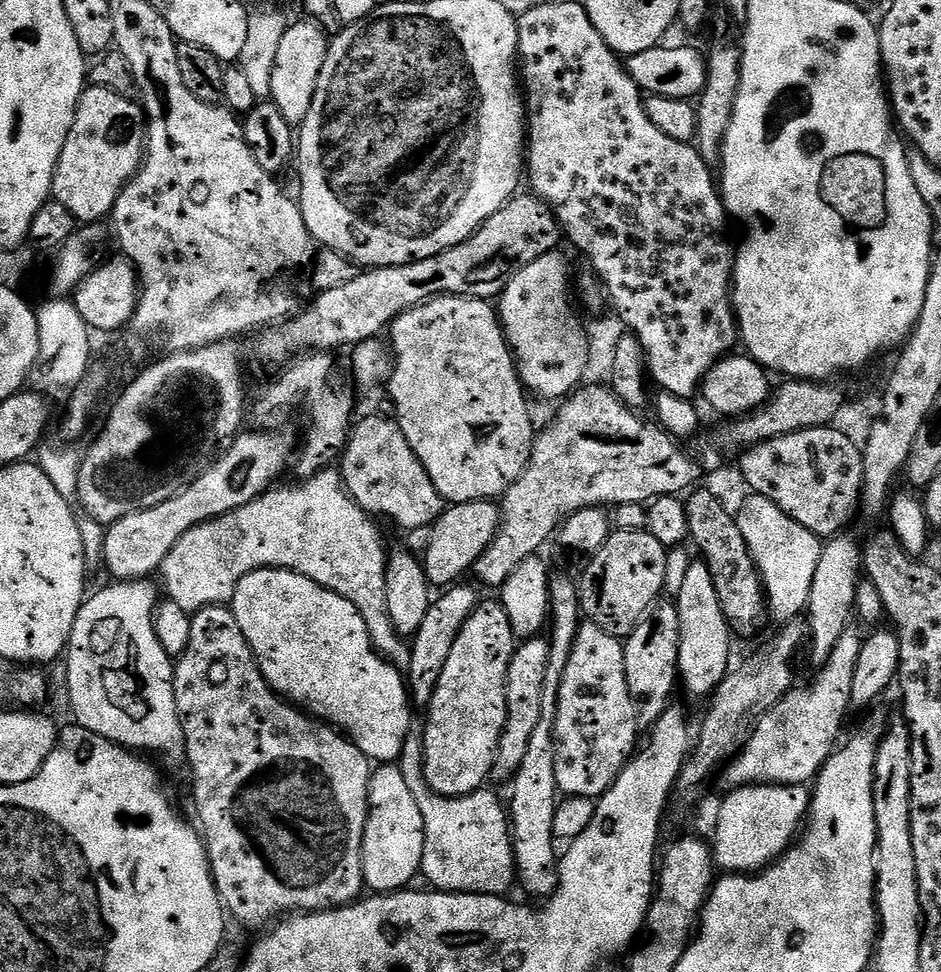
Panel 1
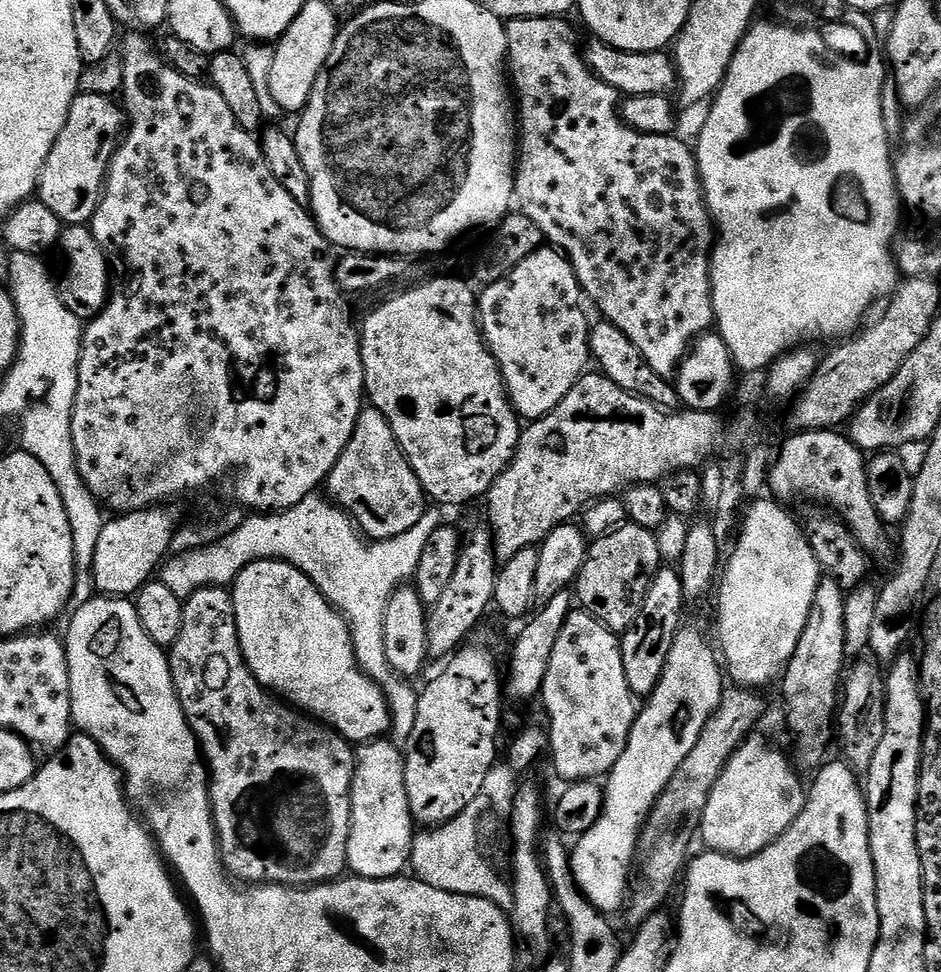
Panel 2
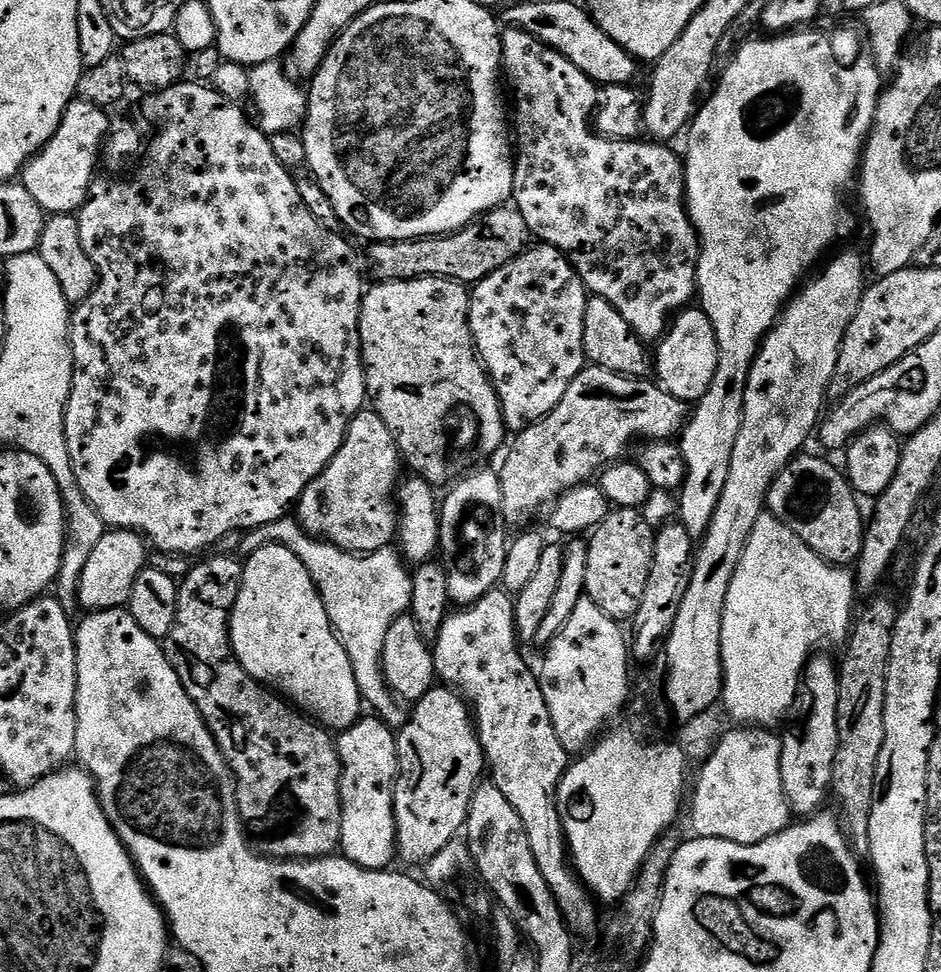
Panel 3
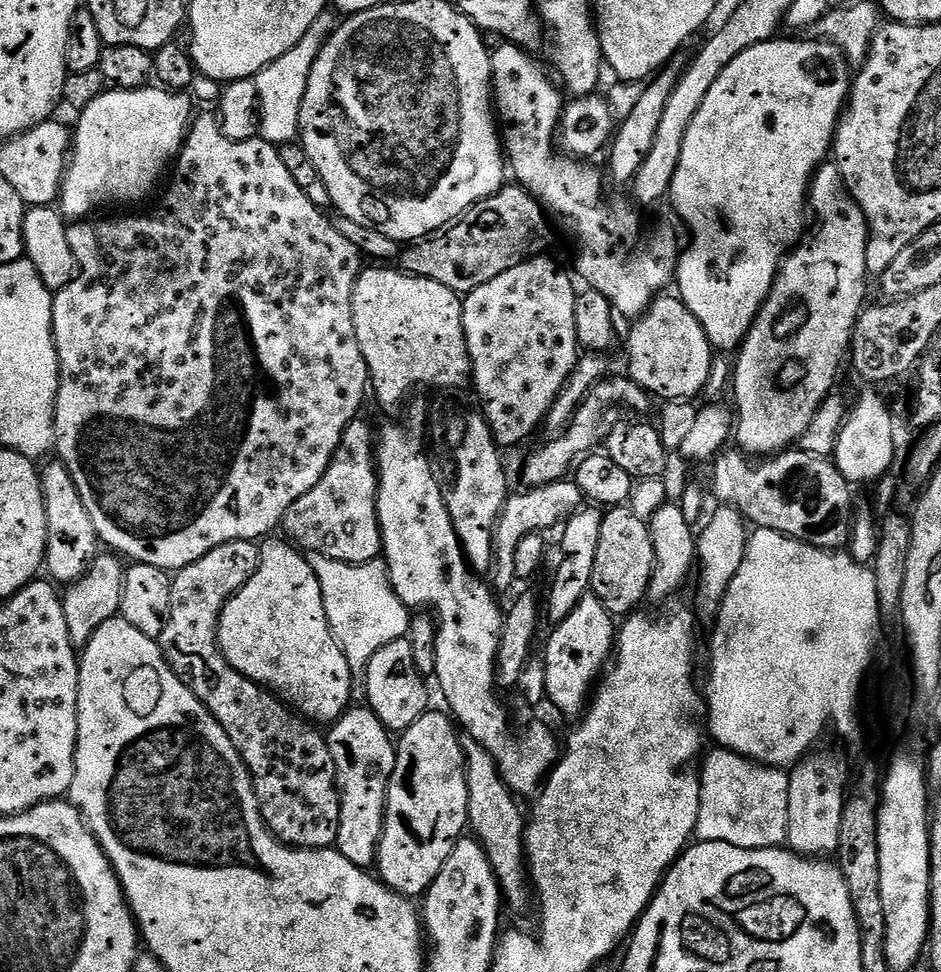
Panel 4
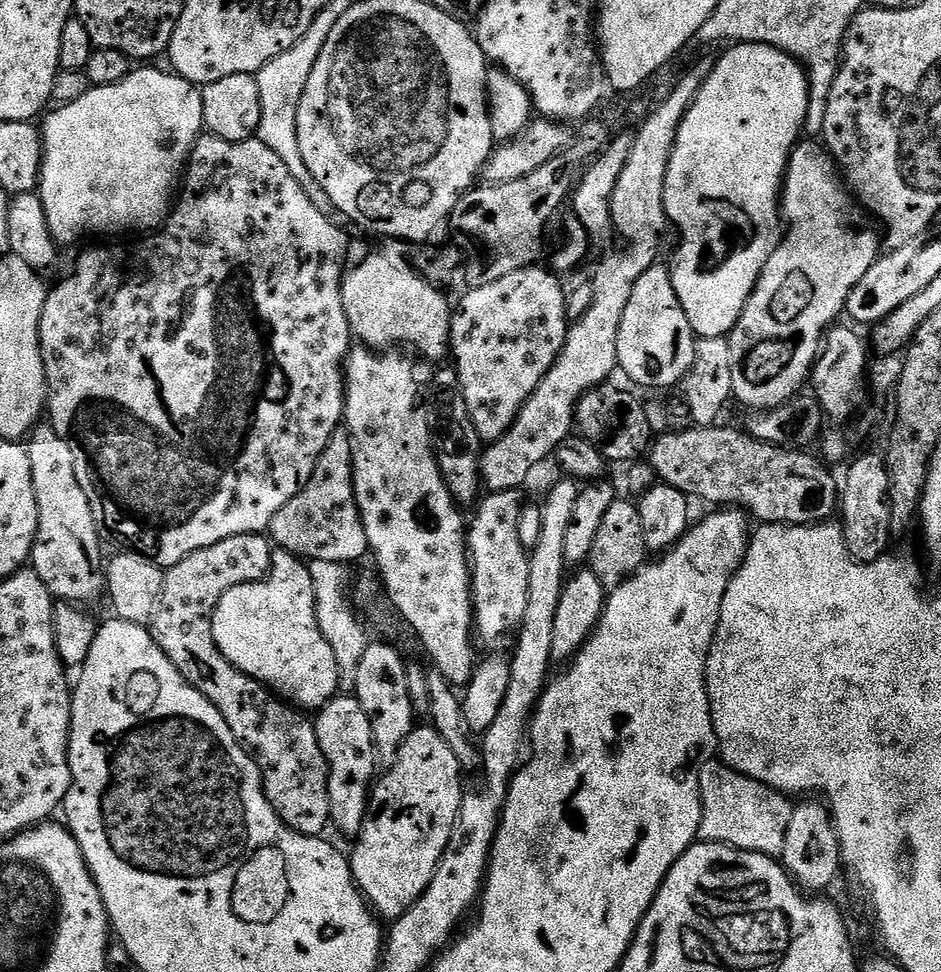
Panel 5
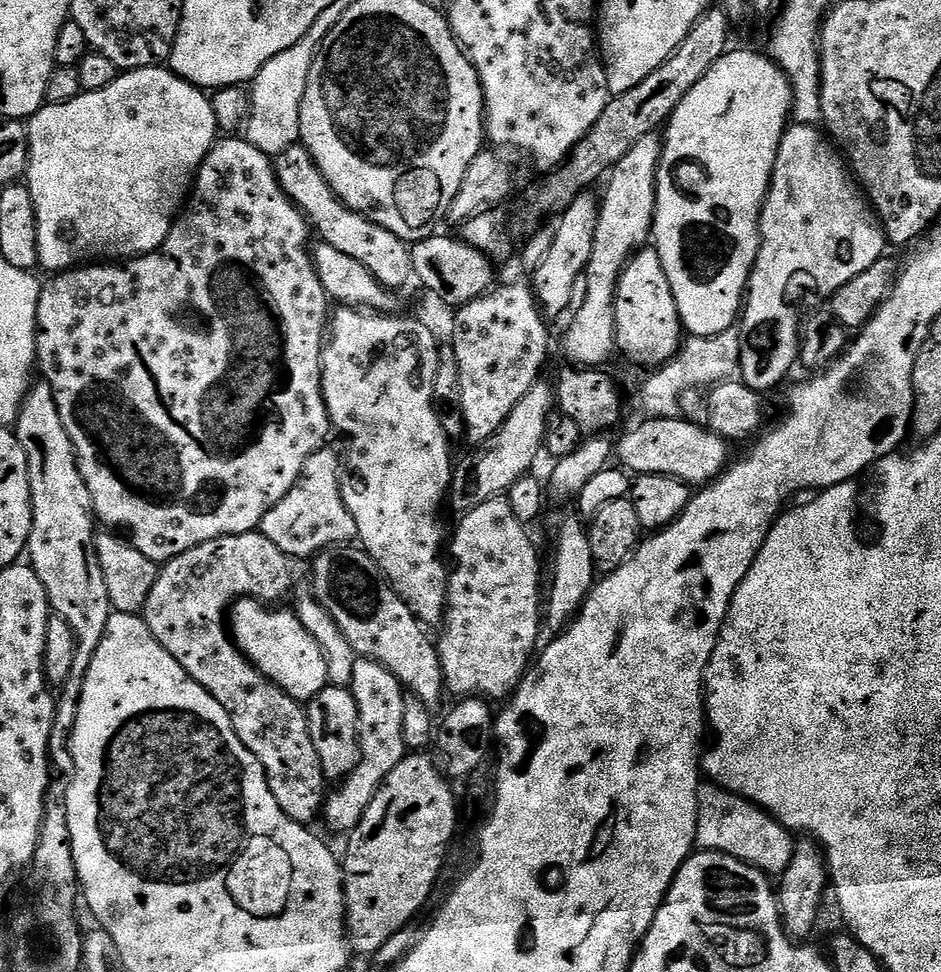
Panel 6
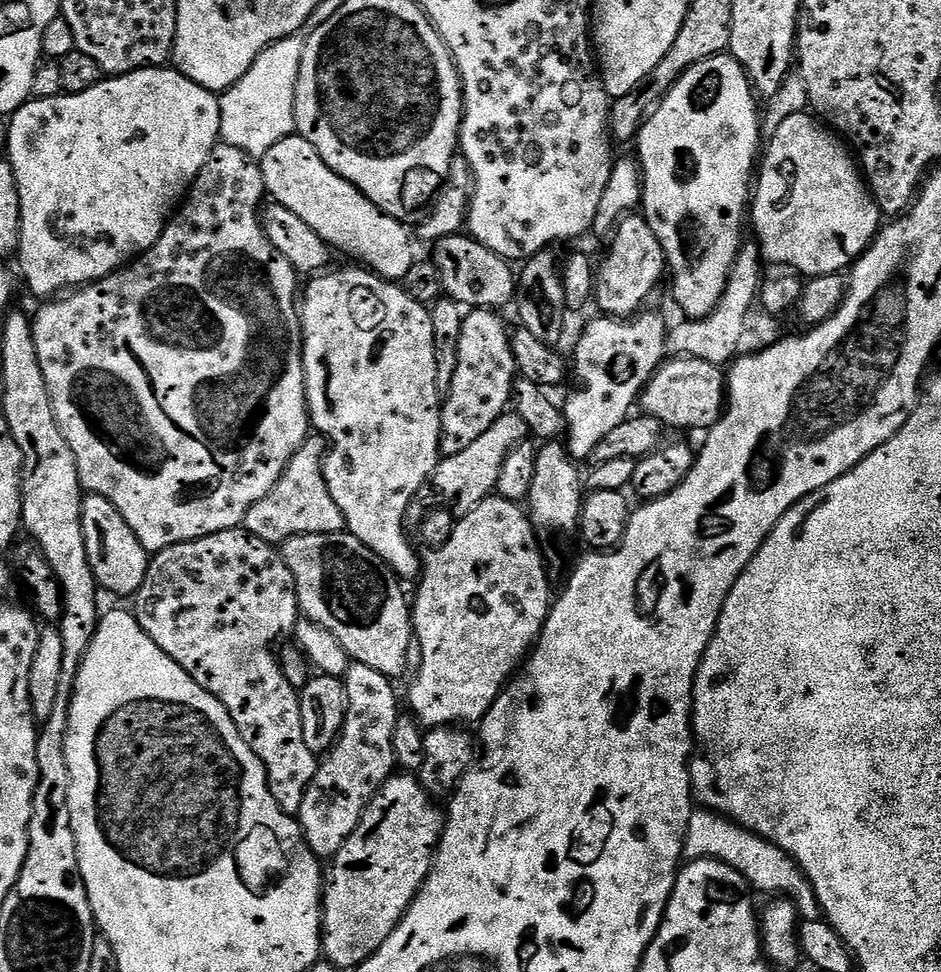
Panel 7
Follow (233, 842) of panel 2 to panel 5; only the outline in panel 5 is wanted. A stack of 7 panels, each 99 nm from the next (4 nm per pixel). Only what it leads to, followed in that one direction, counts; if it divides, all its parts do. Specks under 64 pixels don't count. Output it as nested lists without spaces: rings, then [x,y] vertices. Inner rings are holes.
[[[247,532],[226,538],[222,542],[214,542],[214,546],[206,546],[202,550],[194,550],[182,562],[164,573],[164,589],[160,595],[160,604],[152,615],[150,631],[154,642],[174,662],[180,673],[194,685],[208,701],[226,718],[226,726],[234,734],[238,743],[248,749],[256,765],[260,767],[260,776],[264,780],[264,793],[274,806],[274,810],[295,832],[303,836],[320,836],[323,828],[329,827],[330,798],[328,797],[328,763],[318,746],[316,725],[308,720],[303,711],[283,701],[275,692],[240,672],[218,650],[212,633],[212,615],[226,590],[234,590],[234,586],[252,584],[255,580],[263,580],[272,565],[273,545],[267,535],[258,532]]]

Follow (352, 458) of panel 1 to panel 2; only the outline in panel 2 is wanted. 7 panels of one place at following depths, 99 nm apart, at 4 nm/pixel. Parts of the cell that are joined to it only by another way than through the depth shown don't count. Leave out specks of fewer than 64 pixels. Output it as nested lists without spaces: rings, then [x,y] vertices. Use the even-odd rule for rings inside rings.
[[[371,406],[365,407],[357,418],[346,450],[334,462],[334,470],[330,470],[327,488],[327,499],[347,512],[352,523],[372,542],[406,534],[426,510],[424,487],[418,482],[418,474],[414,474],[406,454],[398,446],[390,422]]]

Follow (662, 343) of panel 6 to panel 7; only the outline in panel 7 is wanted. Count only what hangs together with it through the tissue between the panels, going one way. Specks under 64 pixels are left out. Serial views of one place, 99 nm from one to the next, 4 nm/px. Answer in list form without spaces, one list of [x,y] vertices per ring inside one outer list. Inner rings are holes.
[[[633,214],[624,217],[619,224],[616,225],[611,233],[612,249],[608,252],[608,257],[604,260],[604,265],[599,265],[598,275],[594,280],[594,300],[600,303],[601,313],[607,314],[612,318],[631,318],[645,307],[644,303],[648,300],[648,295],[656,288],[656,283],[666,276],[666,261],[664,259],[664,251],[658,242],[658,238],[654,234],[654,230],[650,230],[648,221],[643,215]]]

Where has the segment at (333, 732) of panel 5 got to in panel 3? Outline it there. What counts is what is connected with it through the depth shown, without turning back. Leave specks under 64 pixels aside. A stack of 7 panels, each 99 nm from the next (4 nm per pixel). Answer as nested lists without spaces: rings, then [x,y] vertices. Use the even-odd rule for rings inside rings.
[[[368,714],[343,729],[335,737],[336,753],[340,756],[340,842],[339,851],[345,860],[366,870],[379,872],[397,859],[396,819],[394,818],[394,786],[396,785],[397,733],[388,725]]]

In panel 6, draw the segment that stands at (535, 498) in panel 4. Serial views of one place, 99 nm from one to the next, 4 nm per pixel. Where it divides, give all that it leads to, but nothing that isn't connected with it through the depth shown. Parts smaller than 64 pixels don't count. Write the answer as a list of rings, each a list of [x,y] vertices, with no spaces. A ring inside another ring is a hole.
[[[504,496],[483,500],[467,510],[469,512],[461,518],[456,533],[453,536],[451,533],[450,536],[452,564],[450,560],[448,606],[444,609],[442,627],[439,629],[441,632],[438,635],[444,686],[456,698],[508,698],[523,680],[537,651],[540,620],[542,624],[540,568],[536,564],[528,564],[528,532],[524,529],[527,528],[525,521],[517,518]]]

